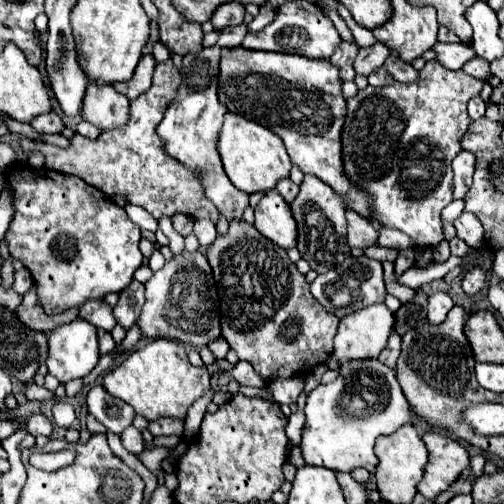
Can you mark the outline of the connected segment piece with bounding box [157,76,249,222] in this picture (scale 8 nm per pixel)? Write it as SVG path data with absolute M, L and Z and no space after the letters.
M215 76L211 78L211 84L205 88L191 86L187 80L183 80L175 102L167 108L165 118L157 126L157 134L165 140L165 148L167 148L169 156L177 158L179 162L183 162L183 166L187 166L199 174L205 196L215 204L215 208L219 210L221 216L225 216L229 222L233 222L233 220L243 218L243 210L249 206L249 194L237 190L229 182L229 178L221 166L221 158L217 152L217 138L221 132L225 114L227 114L227 108L217 98Z

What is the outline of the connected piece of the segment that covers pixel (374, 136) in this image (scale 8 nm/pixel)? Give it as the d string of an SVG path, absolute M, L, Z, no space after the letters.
M437 60L427 62L425 68L419 72L419 80L413 84L399 84L395 82L393 86L383 86L383 88L373 88L367 86L365 90L357 92L357 96L353 96L351 100L347 100L347 120L345 120L345 128L343 128L343 162L345 162L345 174L367 194L371 194L373 198L373 216L375 222L379 222L381 226L387 228L397 228L401 232L405 232L407 236L411 236L415 240L417 246L437 246L443 240L443 226L441 226L441 210L453 200L453 170L451 170L451 160L457 156L457 152L461 150L459 142L463 138L463 132L467 132L469 126L469 114L467 114L467 102L475 96L479 96L484 81L467 76L463 70L447 70L443 68Z

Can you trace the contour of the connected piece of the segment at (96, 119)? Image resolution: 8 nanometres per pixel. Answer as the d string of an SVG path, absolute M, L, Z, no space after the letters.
M89 82L81 116L103 132L121 128L129 120L129 98L109 84L97 86Z

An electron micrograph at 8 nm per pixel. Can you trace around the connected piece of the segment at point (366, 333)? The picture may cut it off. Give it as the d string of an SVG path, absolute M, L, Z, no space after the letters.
M385 304L367 306L345 316L339 322L333 356L343 364L347 360L377 358L393 330L393 314Z

